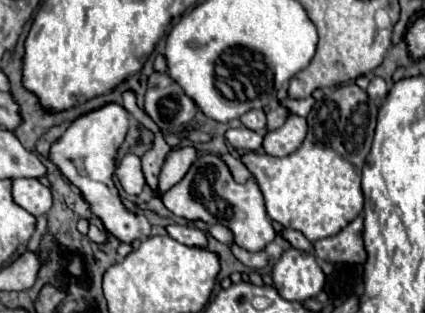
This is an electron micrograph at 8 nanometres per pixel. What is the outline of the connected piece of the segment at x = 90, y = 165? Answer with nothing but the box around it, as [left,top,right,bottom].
[50,103,150,243]

